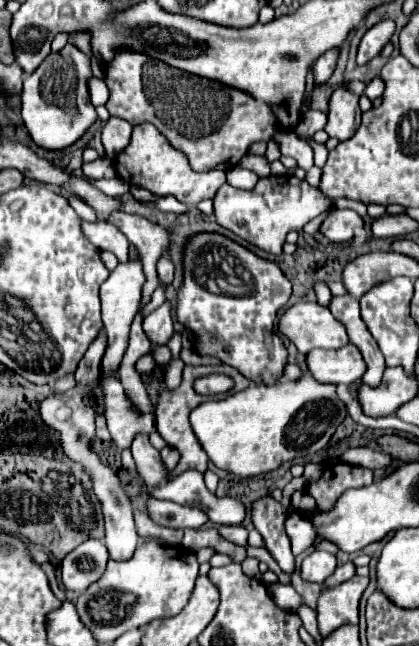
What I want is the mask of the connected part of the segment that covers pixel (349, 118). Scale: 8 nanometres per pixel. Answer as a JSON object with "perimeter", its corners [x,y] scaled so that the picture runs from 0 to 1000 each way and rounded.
{"perimeter":[[[821,133],[802,136],[785,155],[783,184],[773,198],[785,212],[831,217],[854,198],[850,192],[854,170],[859,170],[854,149],[835,146]]]}

